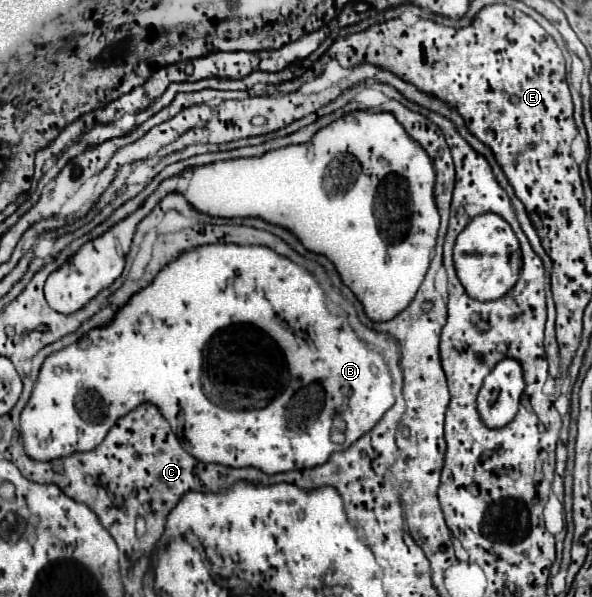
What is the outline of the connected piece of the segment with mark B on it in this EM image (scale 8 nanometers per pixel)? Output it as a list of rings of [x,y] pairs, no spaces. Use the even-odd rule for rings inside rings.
[[[214,243],[214,245],[194,247],[192,251],[184,251],[176,261],[168,263],[168,267],[164,267],[148,287],[138,291],[118,311],[118,315],[112,319],[112,323],[108,327],[92,329],[86,335],[86,339],[80,339],[78,343],[72,343],[70,347],[46,357],[46,361],[42,363],[38,381],[36,381],[36,385],[32,389],[30,401],[26,403],[26,407],[20,413],[20,435],[22,435],[22,441],[24,441],[26,453],[34,461],[52,461],[52,459],[60,459],[60,457],[66,457],[66,455],[72,455],[72,453],[92,451],[94,447],[98,447],[104,441],[104,437],[108,435],[112,425],[120,417],[124,417],[126,413],[136,409],[140,403],[152,403],[162,411],[162,415],[170,423],[174,435],[180,439],[182,447],[194,459],[200,459],[202,463],[220,463],[220,465],[226,465],[226,467],[256,467],[256,469],[272,475],[272,473],[284,473],[284,471],[294,471],[294,469],[310,469],[310,467],[322,465],[322,463],[328,461],[328,457],[334,451],[348,449],[358,437],[368,433],[382,419],[382,415],[394,405],[394,395],[392,395],[392,379],[390,379],[390,373],[386,369],[386,363],[384,363],[382,355],[368,349],[368,345],[362,343],[356,337],[356,333],[348,325],[346,317],[332,315],[326,309],[324,293],[322,293],[318,281],[304,267],[300,267],[294,261],[274,253],[270,247]],[[220,407],[226,407],[226,409],[252,409],[252,411],[226,411],[226,409],[220,409]],[[336,415],[340,415],[346,421],[346,441],[342,445],[338,445],[338,443],[334,443],[330,439],[332,421],[334,421]]]

